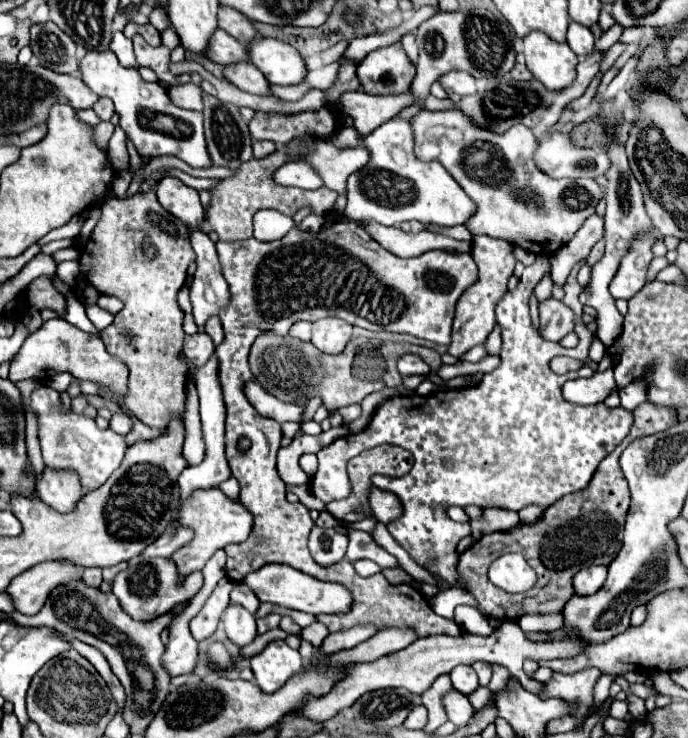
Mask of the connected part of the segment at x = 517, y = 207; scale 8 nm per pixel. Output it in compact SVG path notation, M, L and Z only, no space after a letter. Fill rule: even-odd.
M449 108L437 112L423 110L411 120L411 126L417 158L425 162L439 160L477 204L477 214L465 224L473 234L487 234L513 242L533 254L551 256L575 236L591 214L595 214L595 206L603 196L603 188L591 178L585 178L583 184L573 184L573 180L553 180L543 174L533 164L537 138L533 130L523 124L515 124L505 134L493 134L473 126L459 110ZM515 188L529 190L533 196L523 202L515 198Z

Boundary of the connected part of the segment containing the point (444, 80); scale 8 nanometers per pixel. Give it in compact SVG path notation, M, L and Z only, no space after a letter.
M447 72L445 76L439 76L437 82L443 84L443 88L447 92L455 92L459 96L463 96L463 94L475 94L477 92L475 78L469 76L467 72Z

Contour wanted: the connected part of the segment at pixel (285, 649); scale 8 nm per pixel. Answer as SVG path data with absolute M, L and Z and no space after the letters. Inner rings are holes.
M285 640L269 642L259 654L251 658L251 670L257 686L263 692L277 692L293 674L301 670L303 662L297 650L289 648Z

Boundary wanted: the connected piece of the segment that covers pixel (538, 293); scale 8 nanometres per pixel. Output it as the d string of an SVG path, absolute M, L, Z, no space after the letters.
M549 276L543 278L543 280L539 282L539 286L535 288L535 298L537 298L537 302L543 302L543 300L551 298L551 288L553 288L551 278L549 278Z

